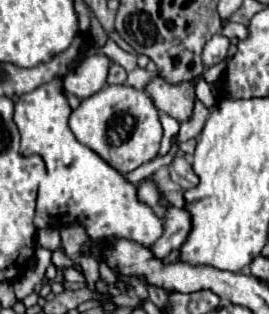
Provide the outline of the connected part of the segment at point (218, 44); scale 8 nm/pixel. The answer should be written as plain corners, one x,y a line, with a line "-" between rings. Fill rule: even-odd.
215,34
209,42
207,42
202,51
202,62
205,68
223,62
227,56
230,47
230,40
223,34

